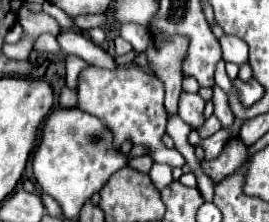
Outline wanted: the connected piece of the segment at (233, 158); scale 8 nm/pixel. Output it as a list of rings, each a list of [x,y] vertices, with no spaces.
[[[236,138],[236,140],[226,142],[220,158],[212,162],[202,162],[202,168],[214,180],[214,184],[218,184],[224,176],[234,174],[246,158],[248,158],[248,148],[240,142],[240,138]]]

